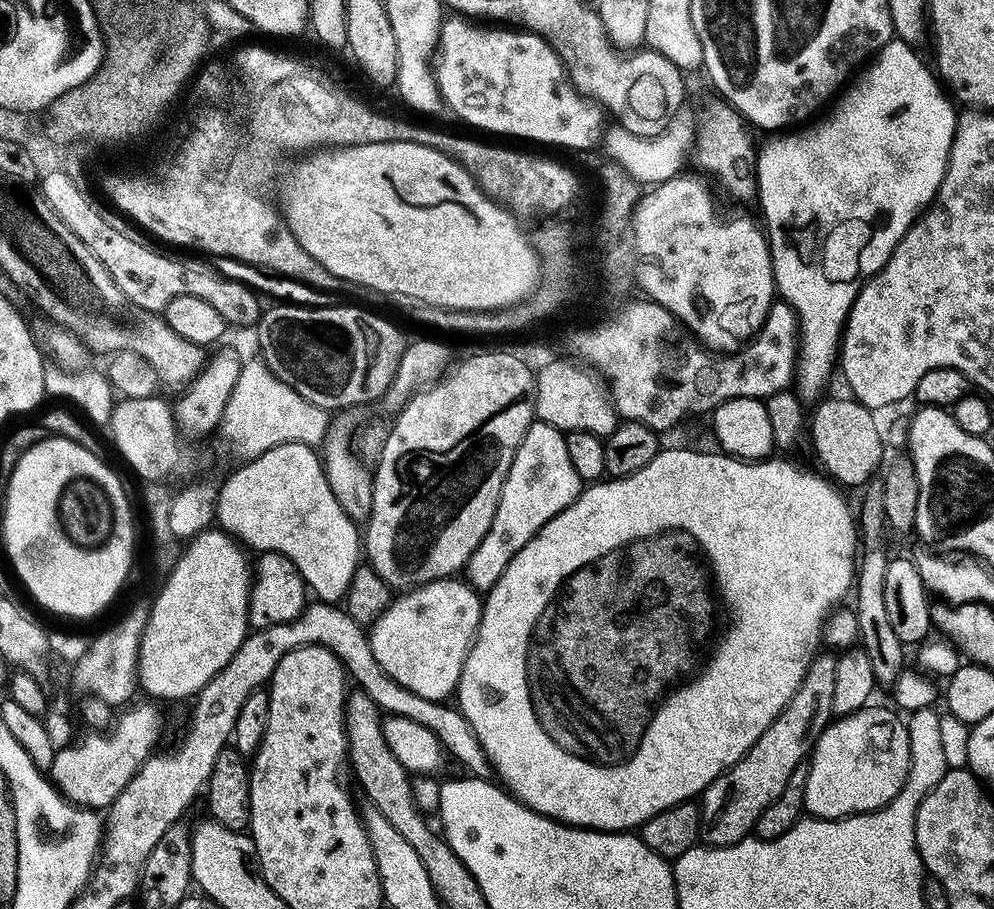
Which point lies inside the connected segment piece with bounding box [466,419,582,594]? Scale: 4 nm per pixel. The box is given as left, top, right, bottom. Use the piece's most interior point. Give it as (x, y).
(541, 481)

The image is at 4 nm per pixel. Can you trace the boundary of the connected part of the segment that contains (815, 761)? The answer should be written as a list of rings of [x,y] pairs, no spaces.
[[[865,706],[859,708],[857,712],[851,712],[848,716],[841,716],[833,719],[828,729],[816,739],[816,746],[810,753],[810,765],[812,769],[807,769],[804,778],[804,811],[809,817],[818,820],[841,820],[844,816],[855,816],[858,812],[874,812],[878,808],[889,804],[902,790],[902,786],[908,777],[908,768],[912,765],[910,758],[910,738],[908,737],[908,725],[903,719],[899,720],[895,716],[897,713],[891,707],[888,708],[872,708],[873,706]]]

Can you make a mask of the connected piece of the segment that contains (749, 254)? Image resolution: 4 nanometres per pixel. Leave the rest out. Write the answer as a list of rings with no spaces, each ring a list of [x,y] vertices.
[[[677,174],[645,191],[637,202],[630,221],[631,243],[636,248],[635,283],[647,299],[672,312],[709,353],[731,354],[739,352],[752,340],[773,306],[777,291],[772,273],[772,250],[765,229],[750,217],[736,216],[724,221],[716,216],[711,190],[699,175],[696,176]]]

